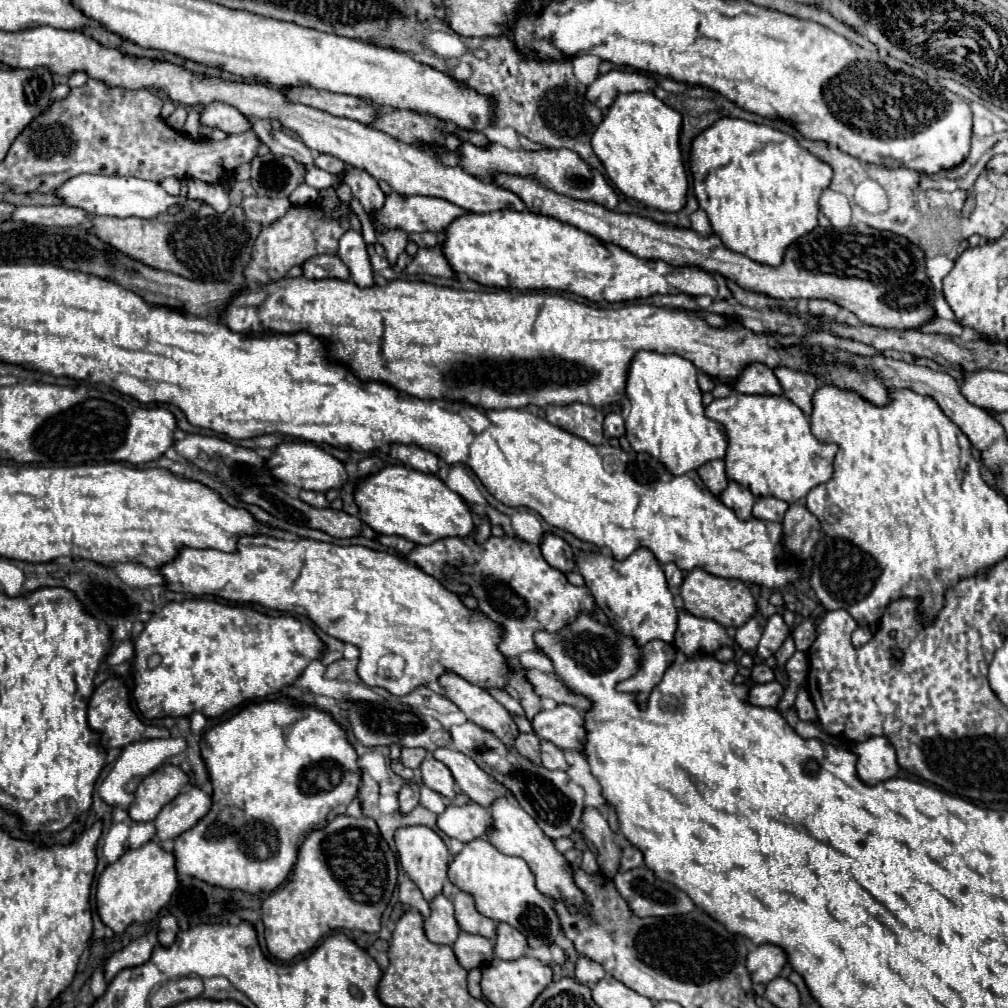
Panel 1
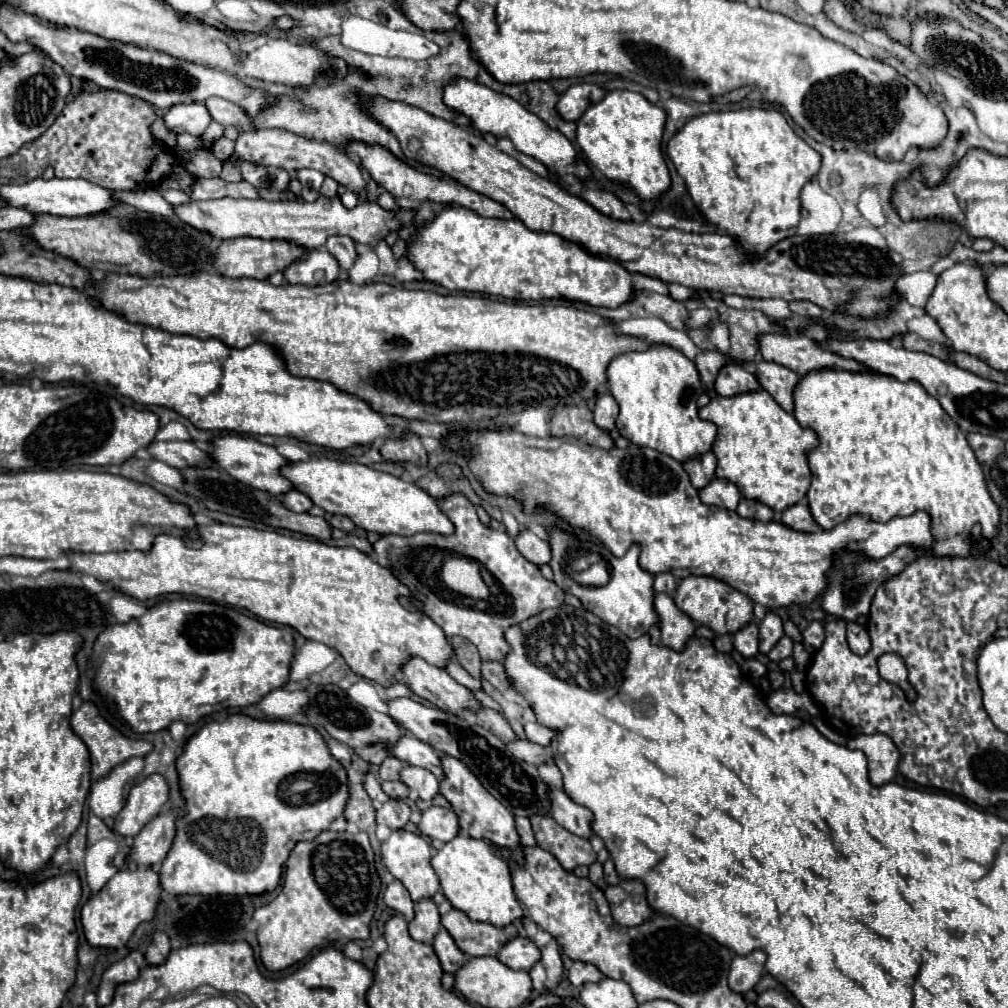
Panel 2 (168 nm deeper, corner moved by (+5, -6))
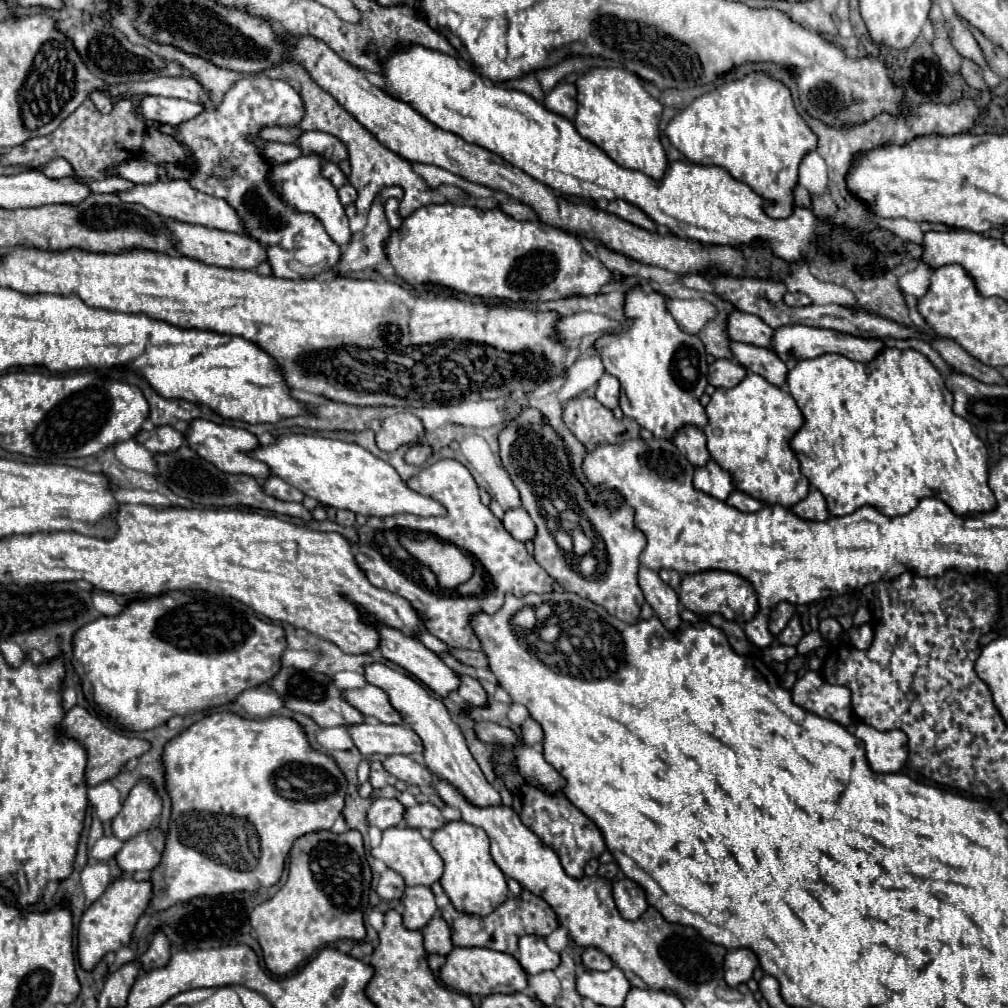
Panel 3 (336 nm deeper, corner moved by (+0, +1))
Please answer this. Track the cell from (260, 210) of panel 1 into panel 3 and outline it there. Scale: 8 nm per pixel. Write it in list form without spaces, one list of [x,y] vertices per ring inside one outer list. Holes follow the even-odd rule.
[[[158,181],[154,185],[136,185],[132,191],[120,193],[120,199],[126,203],[140,203],[154,213],[172,217],[182,223],[202,225],[202,227],[230,231],[230,233],[246,233],[244,221],[240,219],[240,215],[236,215],[236,211],[232,211],[232,207],[228,207],[226,199],[216,199],[212,195],[204,195],[202,191],[196,191],[194,187],[190,187],[188,181]]]

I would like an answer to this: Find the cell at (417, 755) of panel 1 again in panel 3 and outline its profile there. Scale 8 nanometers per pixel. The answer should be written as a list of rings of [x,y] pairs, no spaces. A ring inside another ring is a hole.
[[[374,759],[370,765],[370,783],[372,787],[386,787],[390,781],[388,771],[384,771],[384,765],[380,759]]]

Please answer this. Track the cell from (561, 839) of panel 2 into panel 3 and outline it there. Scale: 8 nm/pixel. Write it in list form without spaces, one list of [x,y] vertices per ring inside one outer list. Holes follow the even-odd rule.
[[[524,785],[520,795],[522,795],[522,805],[524,805],[520,813],[522,823],[558,853],[562,867],[570,877],[582,877],[584,865],[590,859],[598,859],[606,849],[600,829],[578,807],[574,807],[564,795],[550,795],[546,791],[540,791],[534,785]]]

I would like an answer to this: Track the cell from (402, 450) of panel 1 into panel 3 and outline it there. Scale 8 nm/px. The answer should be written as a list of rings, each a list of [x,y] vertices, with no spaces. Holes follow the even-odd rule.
[[[410,413],[390,415],[382,421],[376,433],[376,443],[382,451],[396,451],[402,445],[416,445],[424,441],[424,425]]]

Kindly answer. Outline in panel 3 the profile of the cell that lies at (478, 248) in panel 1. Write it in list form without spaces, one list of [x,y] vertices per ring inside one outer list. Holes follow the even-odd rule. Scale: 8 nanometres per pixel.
[[[426,205],[404,219],[398,231],[392,231],[386,253],[396,273],[416,283],[436,283],[476,297],[498,297],[510,301],[552,301],[572,295],[596,295],[614,279],[614,273],[602,261],[592,257],[576,235],[544,225],[542,221],[516,221],[500,209],[478,209],[470,205]]]

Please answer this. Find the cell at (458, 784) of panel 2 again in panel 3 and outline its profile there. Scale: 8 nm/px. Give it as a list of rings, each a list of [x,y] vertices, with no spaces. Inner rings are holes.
[[[382,663],[366,665],[366,679],[368,679],[368,683],[372,683],[388,693],[394,709],[398,709],[402,713],[404,723],[410,725],[418,733],[418,737],[424,743],[424,763],[434,775],[452,783],[466,799],[472,799],[472,803],[476,803],[476,807],[488,807],[488,803],[502,803],[500,793],[494,789],[494,785],[490,785],[486,781],[480,765],[474,761],[474,757],[466,745],[466,739],[464,739],[460,727],[450,719],[450,713],[440,699],[430,697],[426,693],[426,689],[420,683],[416,683],[412,677],[408,677],[400,671],[394,671]]]

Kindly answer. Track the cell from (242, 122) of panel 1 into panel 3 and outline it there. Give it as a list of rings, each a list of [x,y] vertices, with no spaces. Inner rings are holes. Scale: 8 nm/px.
[[[144,97],[140,103],[140,111],[146,119],[168,123],[168,125],[180,125],[188,119],[194,119],[204,111],[204,105],[184,101],[184,99],[168,99],[168,97]]]

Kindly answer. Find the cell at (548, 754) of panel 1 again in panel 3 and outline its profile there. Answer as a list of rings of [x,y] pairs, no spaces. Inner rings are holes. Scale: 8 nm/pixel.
[[[476,723],[474,731],[476,731],[478,739],[486,741],[486,743],[502,743],[504,747],[518,745],[518,735],[512,729],[502,727],[498,723]]]

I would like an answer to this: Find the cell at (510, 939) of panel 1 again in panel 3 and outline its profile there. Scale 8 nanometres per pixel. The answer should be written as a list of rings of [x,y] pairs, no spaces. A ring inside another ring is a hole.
[[[524,935],[520,939],[518,961],[526,969],[528,975],[536,975],[546,969],[556,969],[560,963],[560,955],[548,949],[542,937],[538,935]]]

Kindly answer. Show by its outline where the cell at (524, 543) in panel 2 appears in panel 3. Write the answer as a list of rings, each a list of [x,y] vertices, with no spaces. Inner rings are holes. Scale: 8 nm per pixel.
[[[510,509],[506,511],[502,519],[504,527],[510,531],[510,535],[522,543],[532,541],[536,537],[536,525],[532,523],[530,515],[524,509]]]

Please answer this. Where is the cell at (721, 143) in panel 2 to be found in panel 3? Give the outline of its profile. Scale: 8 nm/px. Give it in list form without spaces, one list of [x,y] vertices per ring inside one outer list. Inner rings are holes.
[[[748,75],[740,81],[724,83],[714,91],[698,97],[682,113],[678,113],[666,127],[666,137],[690,163],[724,167],[734,179],[750,185],[762,199],[770,199],[766,215],[772,219],[786,219],[794,211],[794,187],[798,183],[798,167],[808,151],[818,147],[816,135],[796,113],[788,87],[766,75]]]

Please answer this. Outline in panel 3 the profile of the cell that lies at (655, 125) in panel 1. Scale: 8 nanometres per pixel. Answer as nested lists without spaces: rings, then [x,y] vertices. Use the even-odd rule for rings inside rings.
[[[592,69],[576,81],[578,87],[578,113],[574,117],[576,131],[584,139],[592,139],[614,163],[620,167],[632,167],[660,179],[664,175],[664,163],[668,163],[664,147],[660,143],[658,123],[662,117],[662,105],[650,97],[640,77],[626,69]]]

